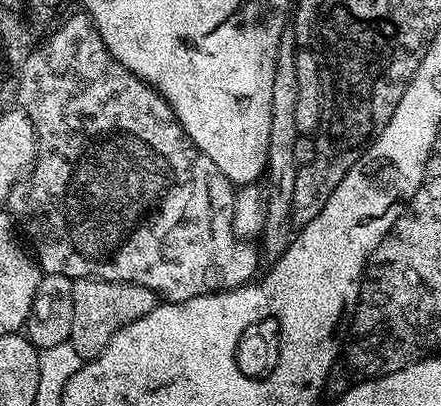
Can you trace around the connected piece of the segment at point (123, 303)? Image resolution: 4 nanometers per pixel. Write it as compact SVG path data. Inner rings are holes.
M78 277L73 283L71 335L68 343L75 347L75 351L81 356L82 362L94 361L111 343L111 339L127 323L135 323L135 319L143 319L143 315L151 315L151 311L159 304L157 294L147 287L127 283L126 281L104 281L102 277Z

